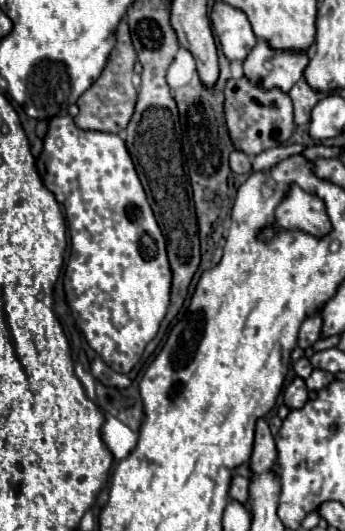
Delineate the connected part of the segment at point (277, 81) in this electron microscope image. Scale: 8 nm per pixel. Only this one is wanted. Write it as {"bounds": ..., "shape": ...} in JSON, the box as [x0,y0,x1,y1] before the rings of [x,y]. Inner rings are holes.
{"bounds":[244,39,310,91],"shape":[[[260,39],[244,61],[244,75],[262,87],[280,87],[282,91],[290,91],[292,85],[302,79],[308,61],[310,55],[306,51],[272,49]]]}

